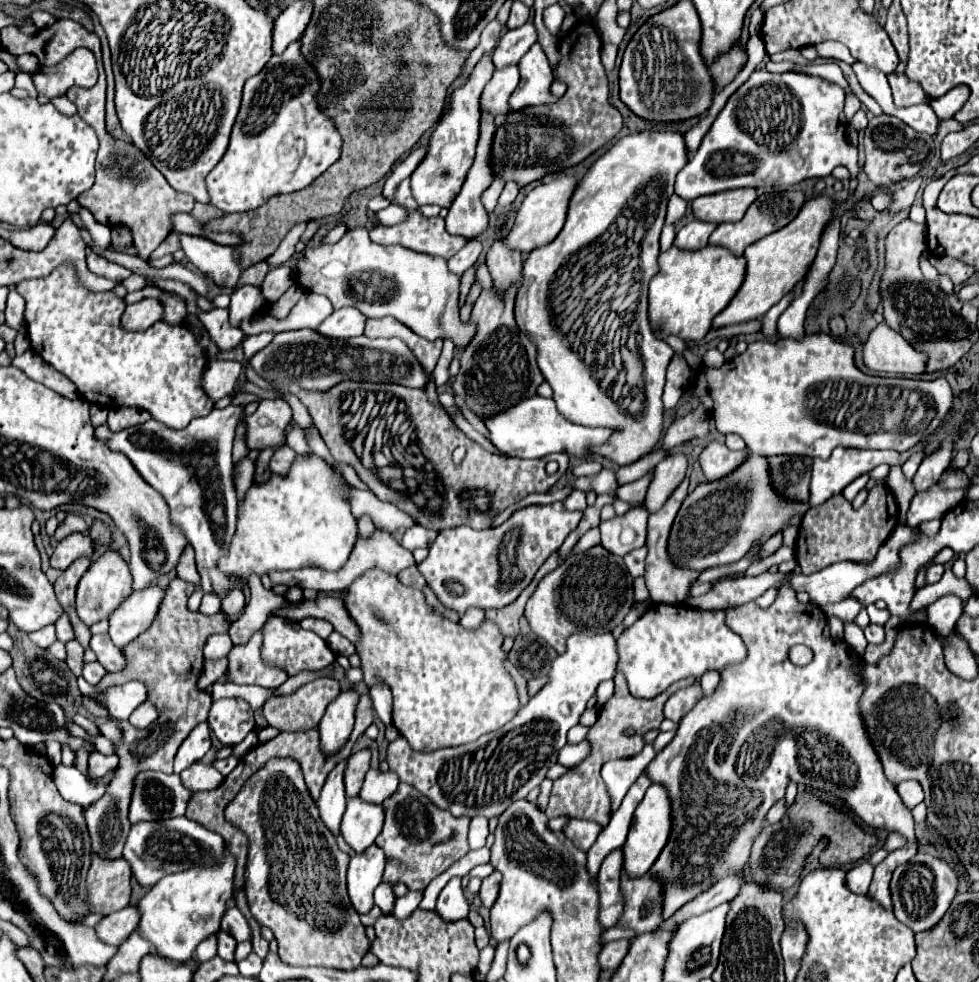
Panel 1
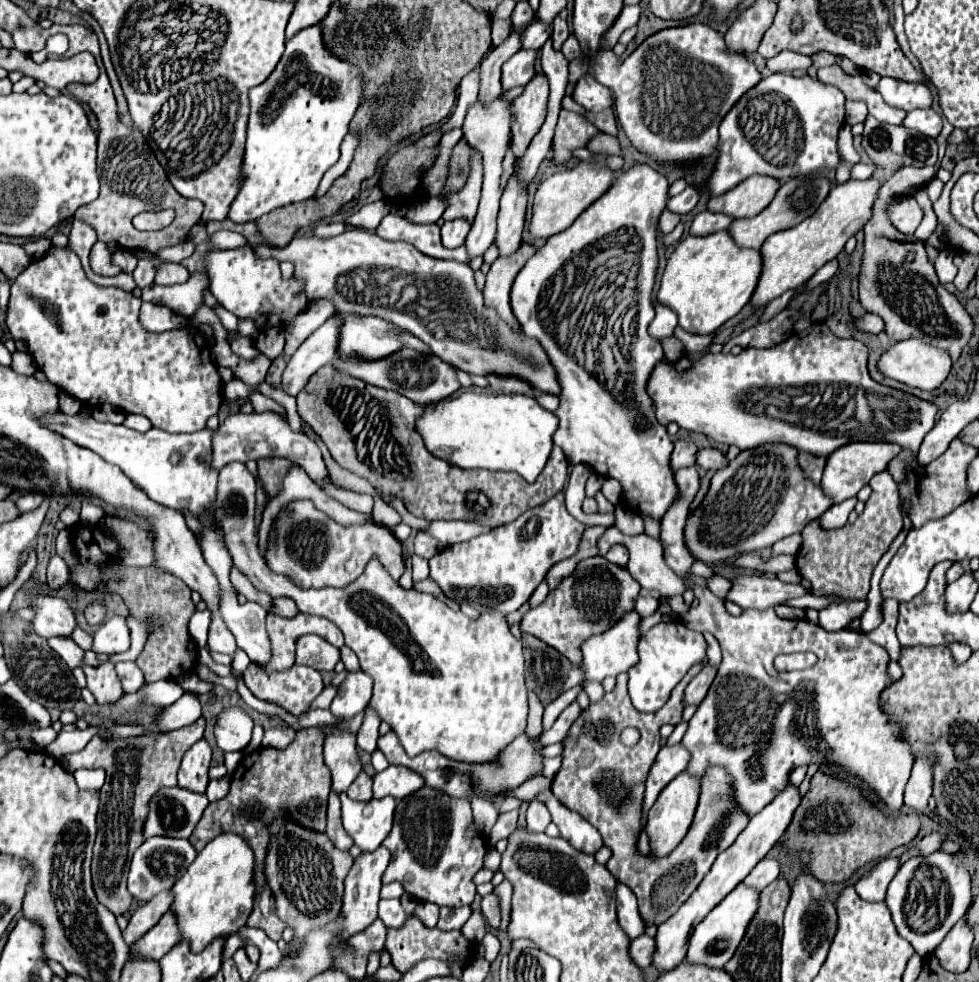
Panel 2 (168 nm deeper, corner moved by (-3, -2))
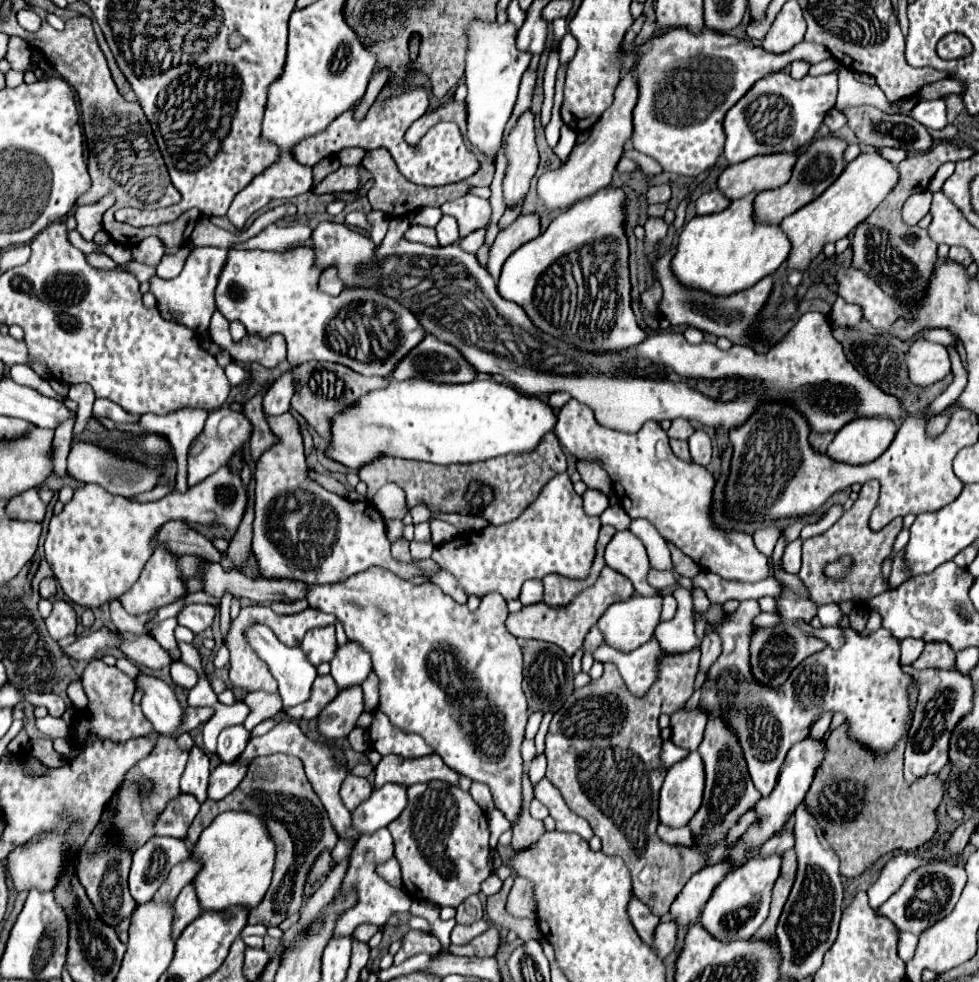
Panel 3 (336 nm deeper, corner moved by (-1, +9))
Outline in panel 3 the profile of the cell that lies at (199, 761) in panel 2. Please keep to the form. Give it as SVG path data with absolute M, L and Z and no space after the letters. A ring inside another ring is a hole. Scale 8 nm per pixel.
M193 746L189 750L189 762L181 776L181 792L195 796L201 804L207 800L207 782L209 782L209 758Z

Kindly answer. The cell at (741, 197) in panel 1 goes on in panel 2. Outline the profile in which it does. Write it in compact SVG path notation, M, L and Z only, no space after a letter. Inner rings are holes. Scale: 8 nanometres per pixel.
M753 175L751 179L745 179L739 183L739 187L711 197L707 203L707 209L711 213L725 213L733 219L745 219L759 215L775 197L775 191L779 189L777 179L767 179L763 175Z

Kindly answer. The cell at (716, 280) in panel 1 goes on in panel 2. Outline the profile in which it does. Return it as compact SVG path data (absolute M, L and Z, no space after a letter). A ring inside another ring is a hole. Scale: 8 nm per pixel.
M727 231L725 235L709 235L709 237L685 237L677 243L677 249L671 253L667 259L667 267L661 277L661 287L657 293L657 301L669 309L673 309L679 317L679 325L695 335L709 335L715 333L725 321L735 317L743 305L749 303L759 273L761 273L761 253L755 249L741 249L735 245L735 241L729 237Z

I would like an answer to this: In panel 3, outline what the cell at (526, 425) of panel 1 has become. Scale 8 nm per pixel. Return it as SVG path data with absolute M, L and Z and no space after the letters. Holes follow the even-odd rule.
M425 378L403 382L391 380L387 388L361 396L349 408L333 416L329 458L345 464L355 472L383 456L433 464L469 464L509 452L531 452L539 444L541 436L553 430L555 422L557 418L549 404L541 402L539 398L523 396L515 388L499 384L493 378L473 380L469 384L441 384Z

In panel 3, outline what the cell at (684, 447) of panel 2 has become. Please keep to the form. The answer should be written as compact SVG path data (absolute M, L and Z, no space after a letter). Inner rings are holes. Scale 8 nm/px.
M675 418L671 420L671 428L669 428L669 438L677 438L677 440L687 440L691 434L695 432L695 426L685 420L685 418Z

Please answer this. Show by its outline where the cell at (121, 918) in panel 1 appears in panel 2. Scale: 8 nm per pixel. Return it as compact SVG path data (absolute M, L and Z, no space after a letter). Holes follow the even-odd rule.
M169 891L165 893L159 893L155 895L151 901L147 901L143 907L139 907L131 919L129 919L129 925L127 929L123 931L123 939L127 945L135 943L139 937L143 937L159 919L163 913L169 911L169 905L171 905L171 895Z

